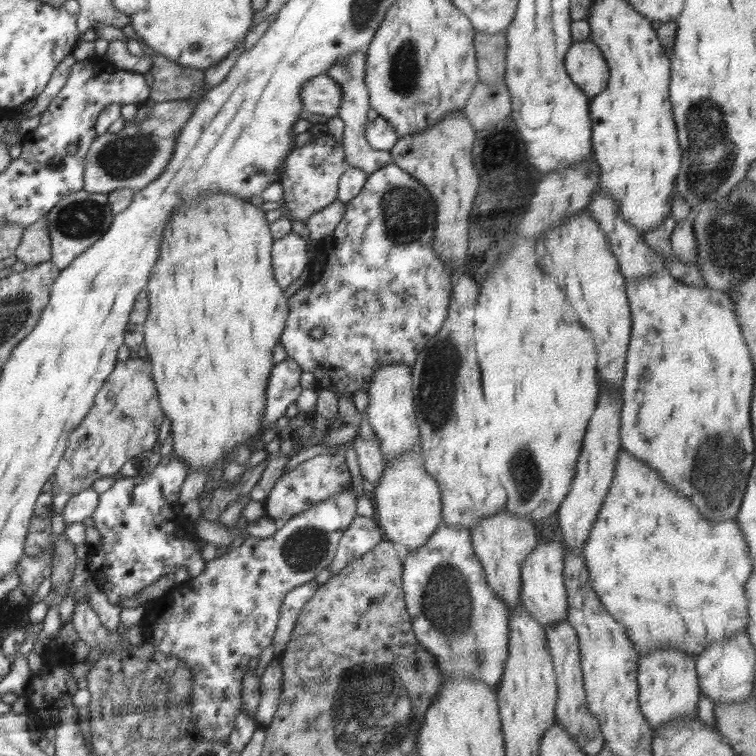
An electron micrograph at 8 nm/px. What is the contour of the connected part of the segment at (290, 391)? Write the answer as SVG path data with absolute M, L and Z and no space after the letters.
M291 359L273 366L265 392L265 408L260 420L264 430L274 429L275 422L285 416L290 404L300 397L300 379L303 373L300 365Z

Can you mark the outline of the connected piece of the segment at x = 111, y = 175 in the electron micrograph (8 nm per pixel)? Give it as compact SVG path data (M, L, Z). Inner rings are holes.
M190 98L156 103L144 121L126 124L118 134L106 132L97 137L85 156L83 189L108 194L120 188L130 188L136 192L149 185L164 172L174 152L176 137L194 109Z

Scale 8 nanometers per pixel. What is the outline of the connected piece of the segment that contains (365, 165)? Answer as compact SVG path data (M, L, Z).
M367 48L358 49L346 57L336 59L336 63L326 71L326 76L329 76L340 86L342 90L342 101L340 101L340 109L338 109L338 118L344 122L344 137L342 146L344 148L346 166L360 167L364 169L366 174L376 172L379 168L385 167L390 163L390 151L374 150L366 140L365 131L369 123L368 110L370 110L369 92L364 81L366 68Z

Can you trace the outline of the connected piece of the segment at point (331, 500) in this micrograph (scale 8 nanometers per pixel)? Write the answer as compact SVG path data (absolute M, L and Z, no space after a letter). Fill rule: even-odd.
M352 484L346 485L337 495L330 496L326 500L318 501L314 503L314 505L310 505L310 509L306 509L306 511L300 512L294 515L294 517L290 517L290 519L286 520L284 526L277 530L272 536L265 539L256 539L255 537L246 536L241 546L231 548L228 553L222 553L221 556L218 555L217 558L207 562L202 573L190 578L190 580L184 582L184 584L174 586L172 595L162 595L159 599L154 601L154 606L147 611L141 623L145 642L154 645L154 649L163 655L174 656L174 658L182 660L182 662L186 664L186 668L190 670L190 674L192 674L194 683L192 683L192 699L190 699L190 702L192 702L190 720L194 722L199 737L227 743L232 728L234 728L236 717L242 711L243 696L241 694L241 686L242 678L246 676L246 672L249 672L248 662L250 662L252 658L260 658L260 654L264 652L264 648L270 646L273 641L280 608L282 607L282 601L286 593L296 588L296 586L314 580L321 570L328 568L328 565L332 563L332 558L334 558L338 550L338 543L340 542L340 537L342 537L342 531L352 523L352 519L354 519L354 515L356 515L356 503L357 499L356 495L354 495L354 486Z

